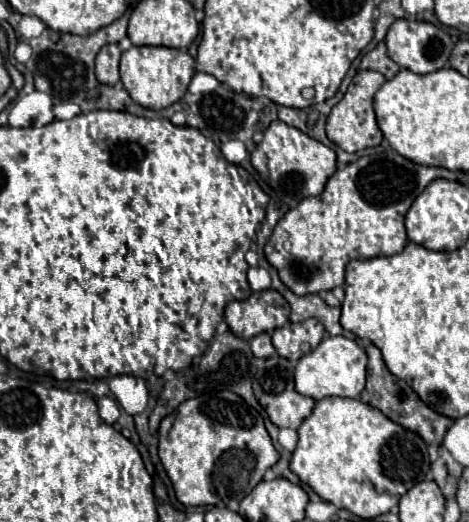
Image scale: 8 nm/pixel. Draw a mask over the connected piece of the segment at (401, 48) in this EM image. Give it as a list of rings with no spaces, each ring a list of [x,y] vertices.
[[[397,19],[385,37],[387,43],[387,51],[391,55],[391,59],[403,67],[409,69],[413,73],[431,73],[437,71],[441,67],[447,67],[449,63],[449,55],[453,51],[453,41],[449,37],[449,33],[445,33],[441,27],[435,27],[433,23],[427,21],[407,21],[407,19]]]

